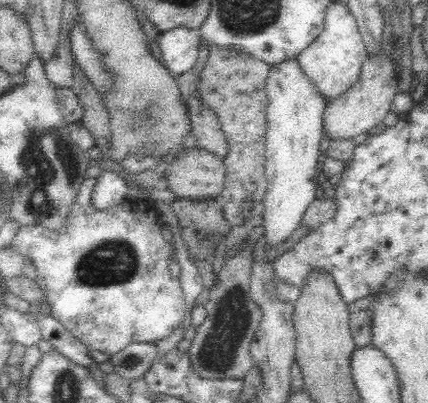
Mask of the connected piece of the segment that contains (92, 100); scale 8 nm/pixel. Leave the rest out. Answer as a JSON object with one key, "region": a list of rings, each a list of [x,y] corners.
{"region":[[[77,64],[74,65],[72,79],[74,79],[73,93],[83,108],[83,115],[79,120],[81,126],[84,126],[87,132],[94,137],[95,146],[100,146],[100,142],[97,140],[106,140],[110,145],[112,138],[112,129],[110,129],[110,121],[108,121],[110,117],[108,117],[108,110],[106,110],[101,95]]]}

